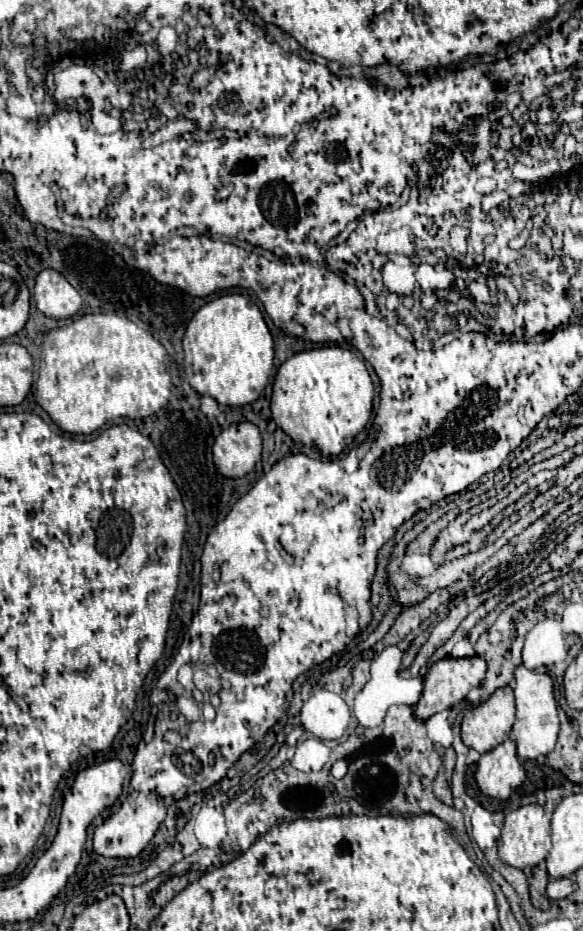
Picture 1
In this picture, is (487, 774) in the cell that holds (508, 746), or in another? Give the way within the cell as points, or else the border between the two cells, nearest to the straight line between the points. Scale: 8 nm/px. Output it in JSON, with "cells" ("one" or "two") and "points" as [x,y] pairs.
{"cells":"one","points":[[501,772]]}

